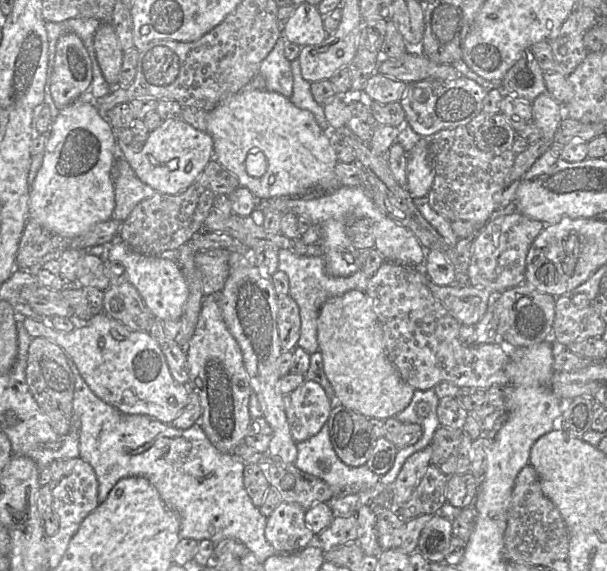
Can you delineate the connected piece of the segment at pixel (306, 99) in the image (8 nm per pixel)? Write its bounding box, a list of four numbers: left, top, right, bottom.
[289,59,330,131]

